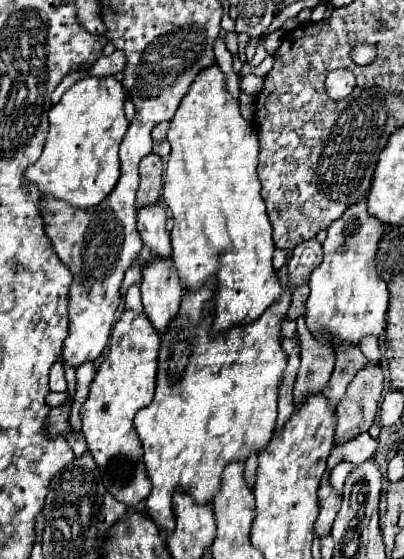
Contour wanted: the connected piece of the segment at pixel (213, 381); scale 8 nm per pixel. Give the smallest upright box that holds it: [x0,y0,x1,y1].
[135,266,291,536]

